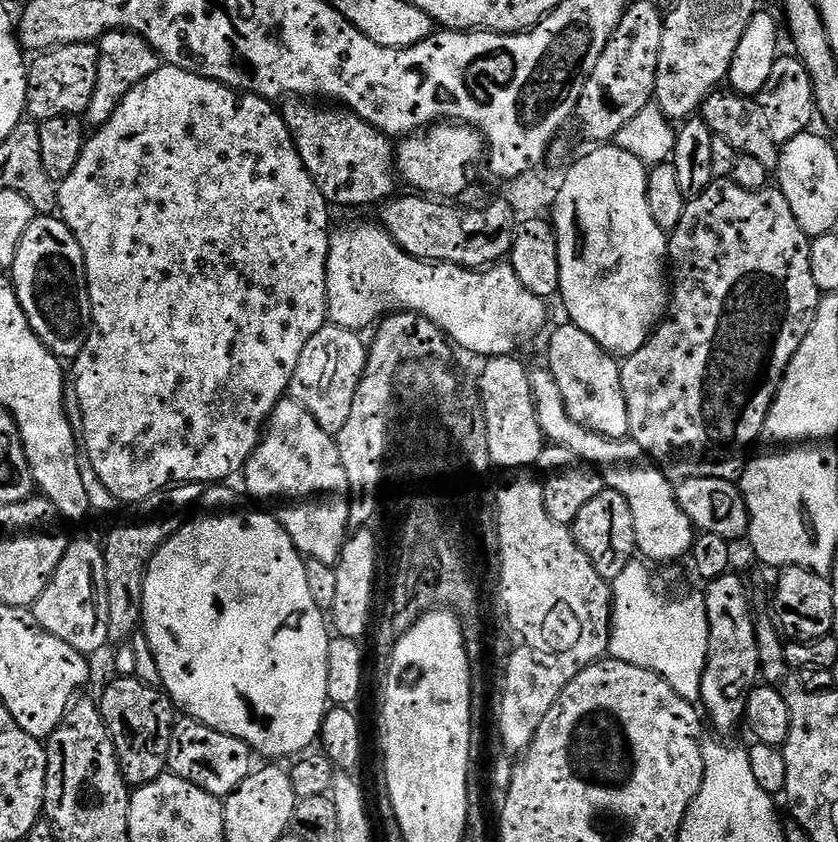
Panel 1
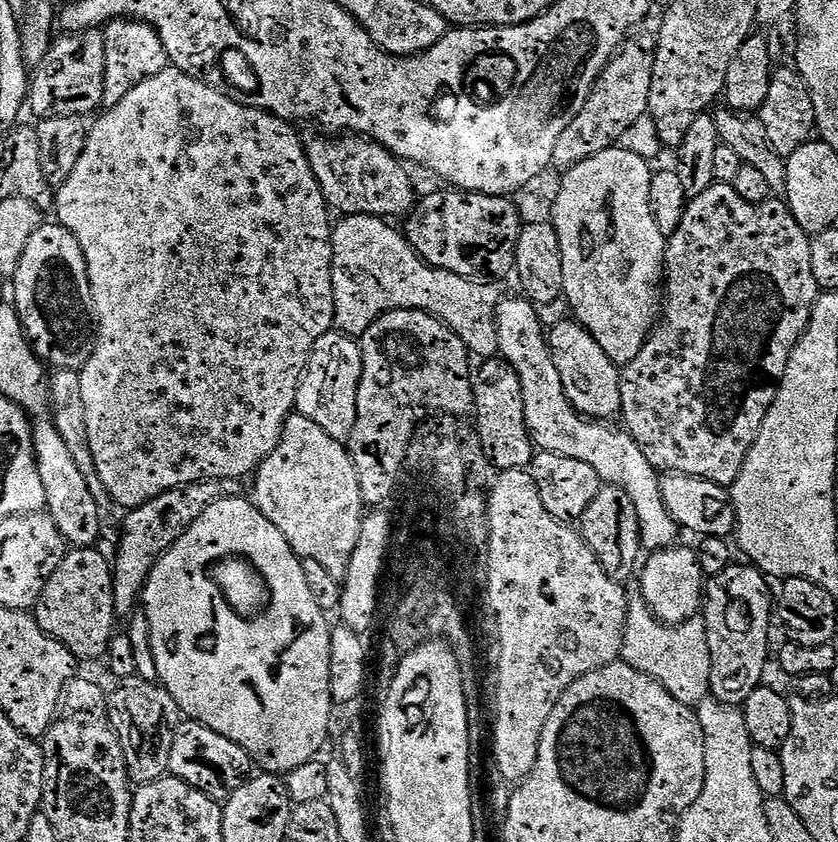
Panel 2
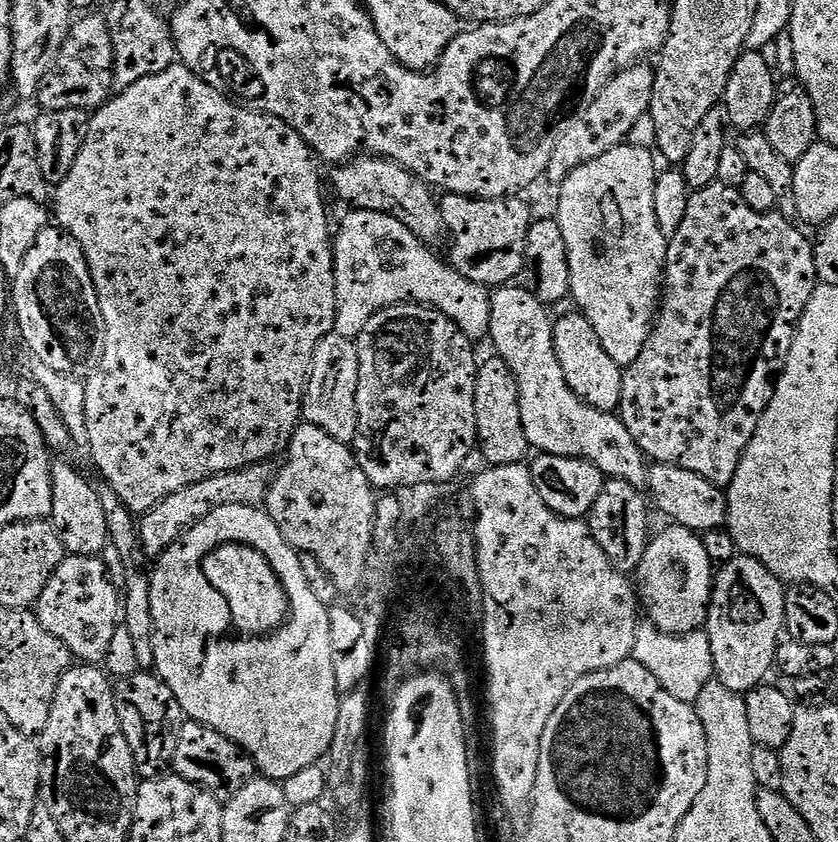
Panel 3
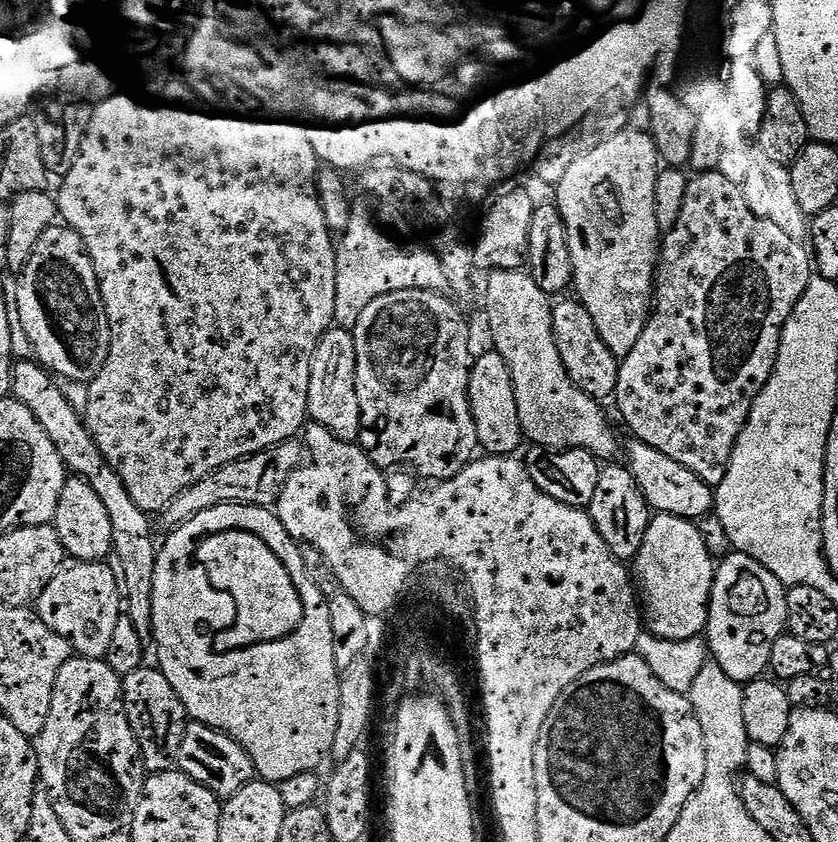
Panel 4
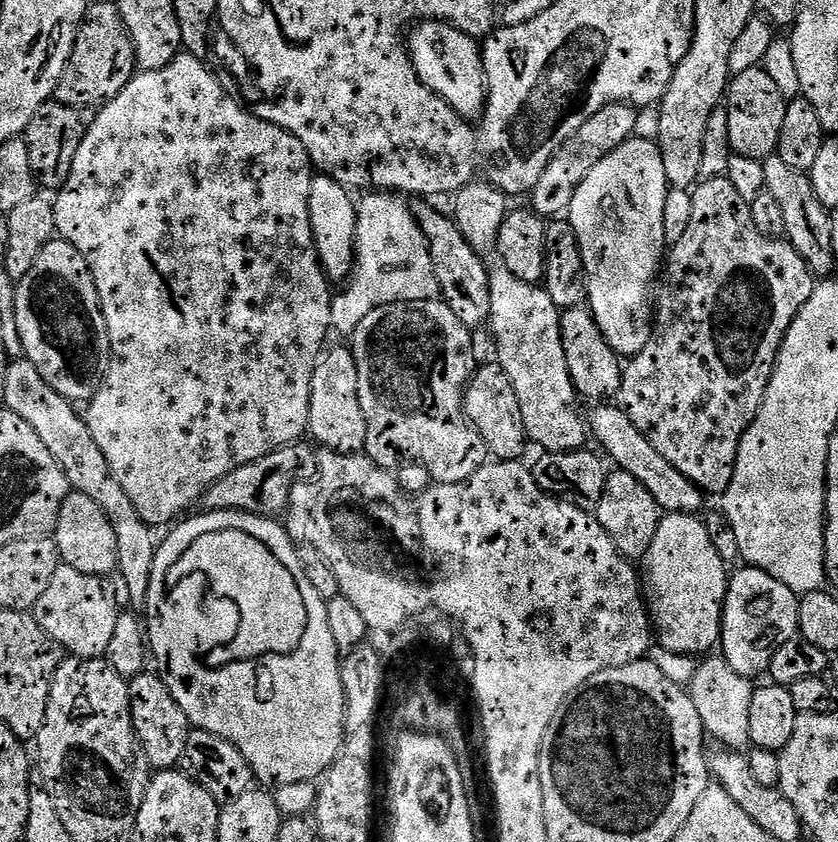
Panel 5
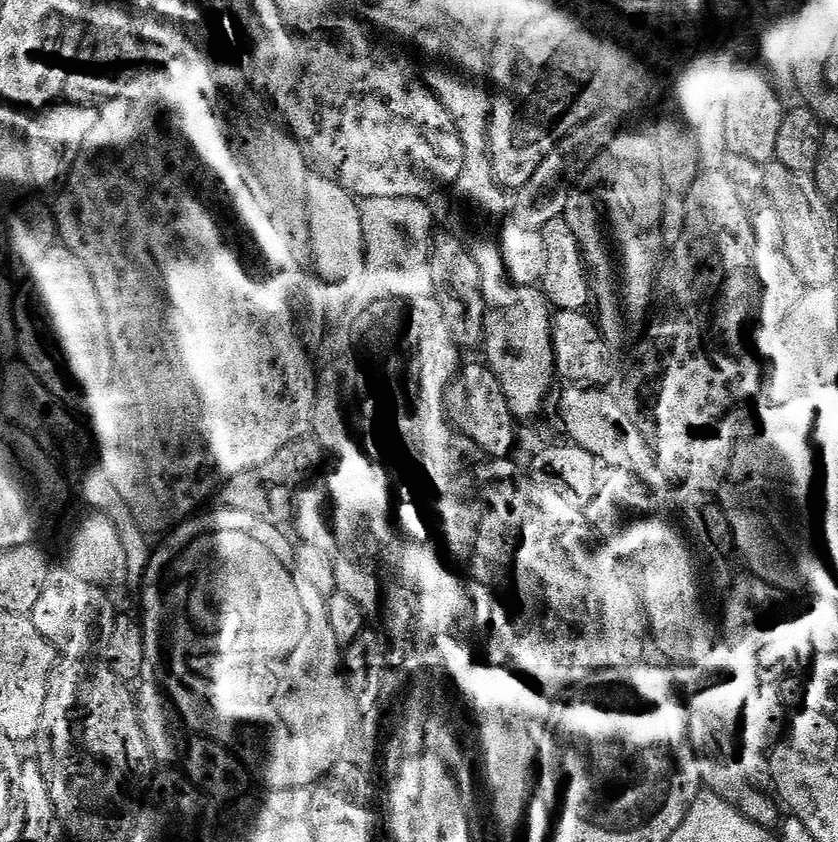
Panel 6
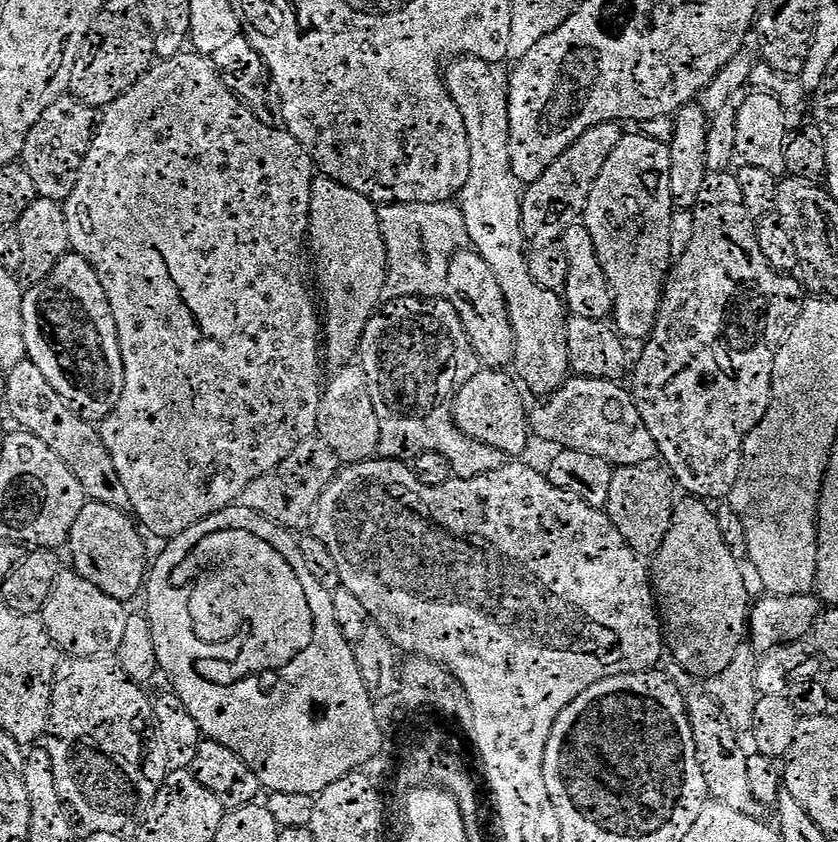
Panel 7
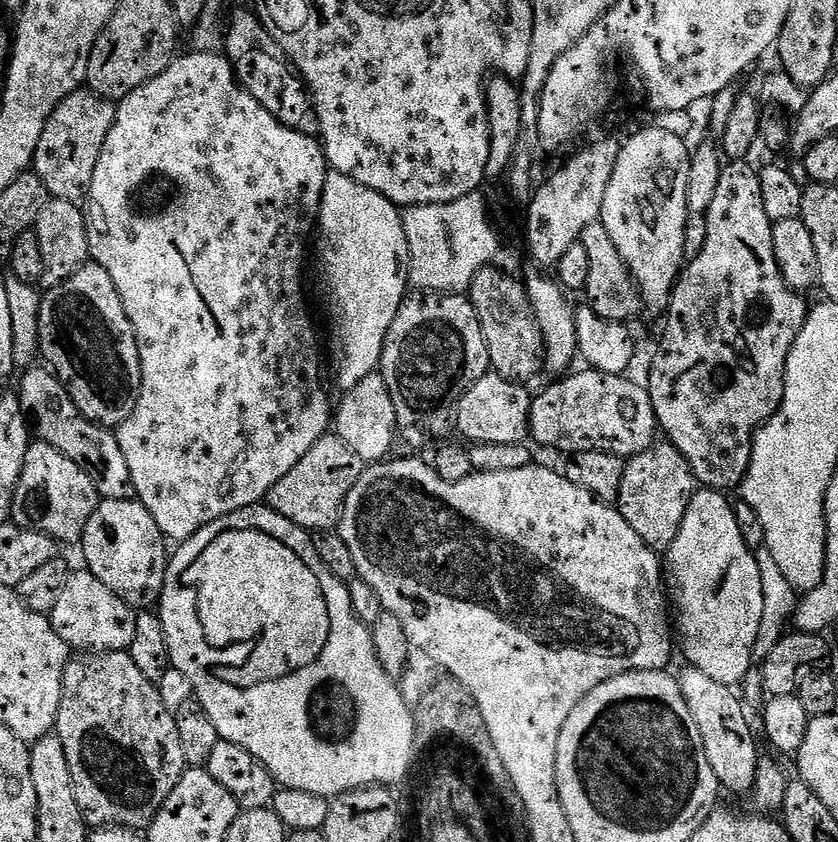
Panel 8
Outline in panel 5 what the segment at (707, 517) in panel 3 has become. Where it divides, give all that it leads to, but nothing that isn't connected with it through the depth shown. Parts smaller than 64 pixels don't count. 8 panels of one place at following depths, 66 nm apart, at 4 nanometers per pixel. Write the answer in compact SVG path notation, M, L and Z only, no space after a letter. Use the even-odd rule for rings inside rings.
M612 406L593 407L596 409L593 410L592 417L589 415L586 420L591 439L597 440L604 447L603 455L609 461L612 459L619 471L628 472L634 478L638 478L638 482L642 482L642 486L646 486L646 490L650 490L654 502L658 502L658 506L665 513L699 513L701 511L699 508L706 500L705 493L700 491L700 487L694 482L690 482L690 478L686 478L686 474L682 474L682 470L674 470L674 466L670 462L666 462L666 458L662 458L662 454L658 454L658 450L654 450L654 446L650 446L646 437L636 429L634 422L630 422L630 418L625 414L623 408L608 407Z

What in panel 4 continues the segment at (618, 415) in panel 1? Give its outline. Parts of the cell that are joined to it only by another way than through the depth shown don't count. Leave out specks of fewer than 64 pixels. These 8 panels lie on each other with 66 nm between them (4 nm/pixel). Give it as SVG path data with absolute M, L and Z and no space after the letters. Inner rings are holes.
M561 299L552 310L554 342L558 346L562 366L566 366L566 374L572 379L574 386L578 386L578 390L595 400L611 401L616 394L621 361L609 350L606 342L602 342L602 334L598 334L594 318L590 318L579 299L568 299Z

